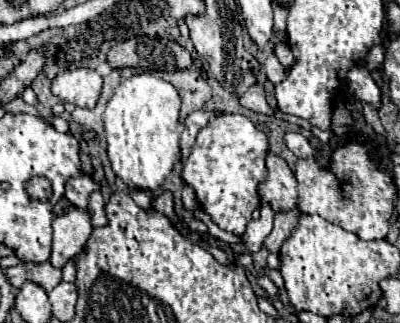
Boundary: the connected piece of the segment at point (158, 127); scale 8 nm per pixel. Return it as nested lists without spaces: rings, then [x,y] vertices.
[[[149,71],[125,79],[109,99],[103,119],[107,153],[111,167],[127,187],[157,189],[171,173],[181,155],[179,147],[179,109],[181,97],[177,89]]]

